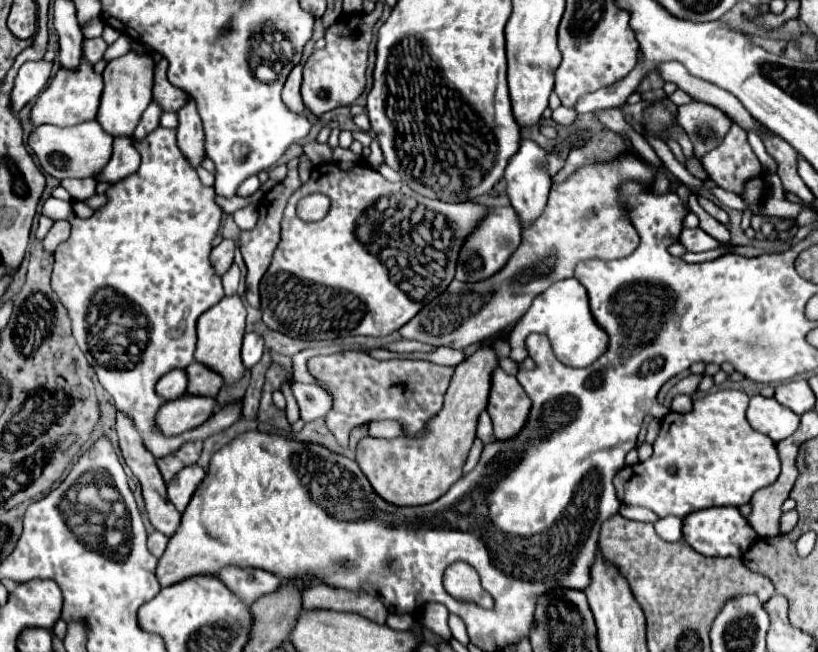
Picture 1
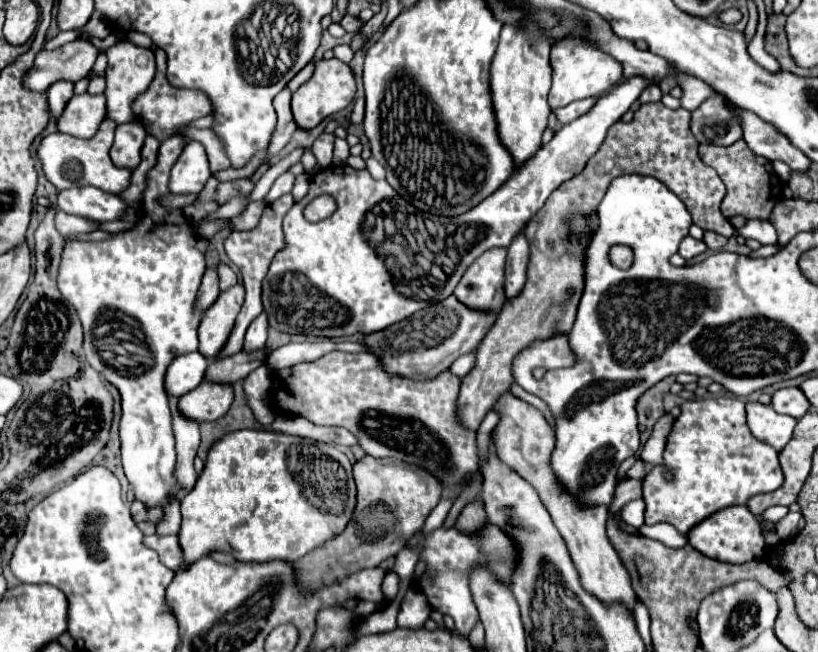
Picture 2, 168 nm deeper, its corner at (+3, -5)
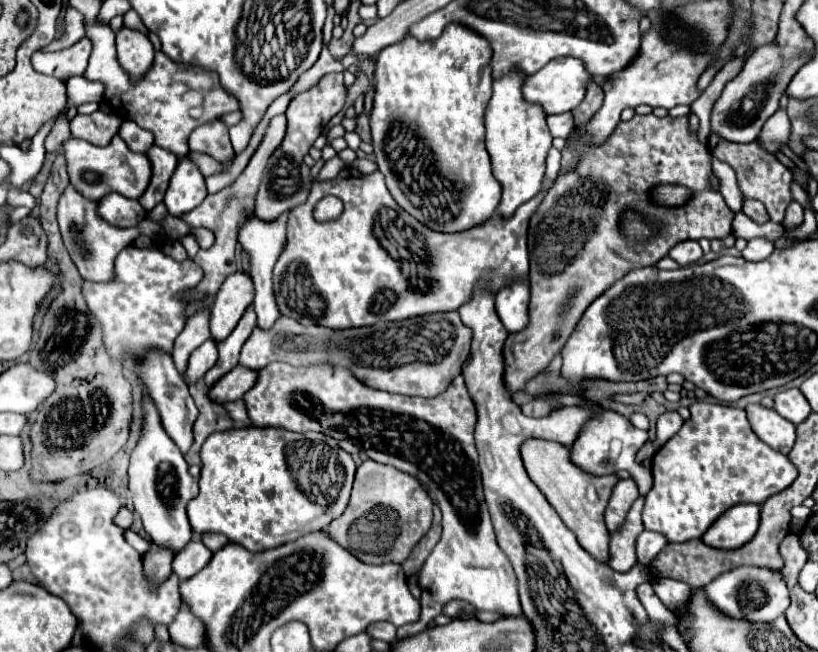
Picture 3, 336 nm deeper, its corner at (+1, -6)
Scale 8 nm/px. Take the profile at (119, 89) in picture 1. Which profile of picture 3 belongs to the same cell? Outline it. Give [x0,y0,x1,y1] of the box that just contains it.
[116,27,154,79]

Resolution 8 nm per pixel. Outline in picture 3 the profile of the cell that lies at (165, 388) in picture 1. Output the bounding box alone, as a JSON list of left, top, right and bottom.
[186,337,218,381]

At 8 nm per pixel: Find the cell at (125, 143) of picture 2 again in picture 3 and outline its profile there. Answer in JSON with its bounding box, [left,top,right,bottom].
[118,121,154,153]

